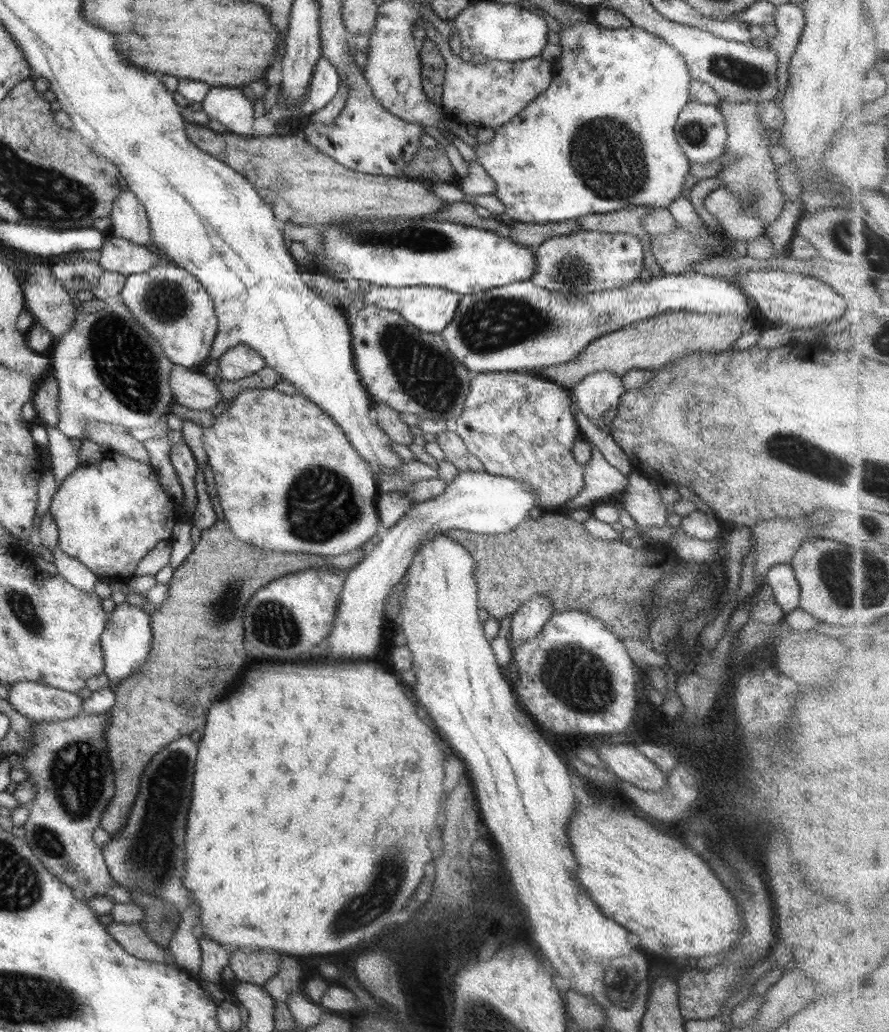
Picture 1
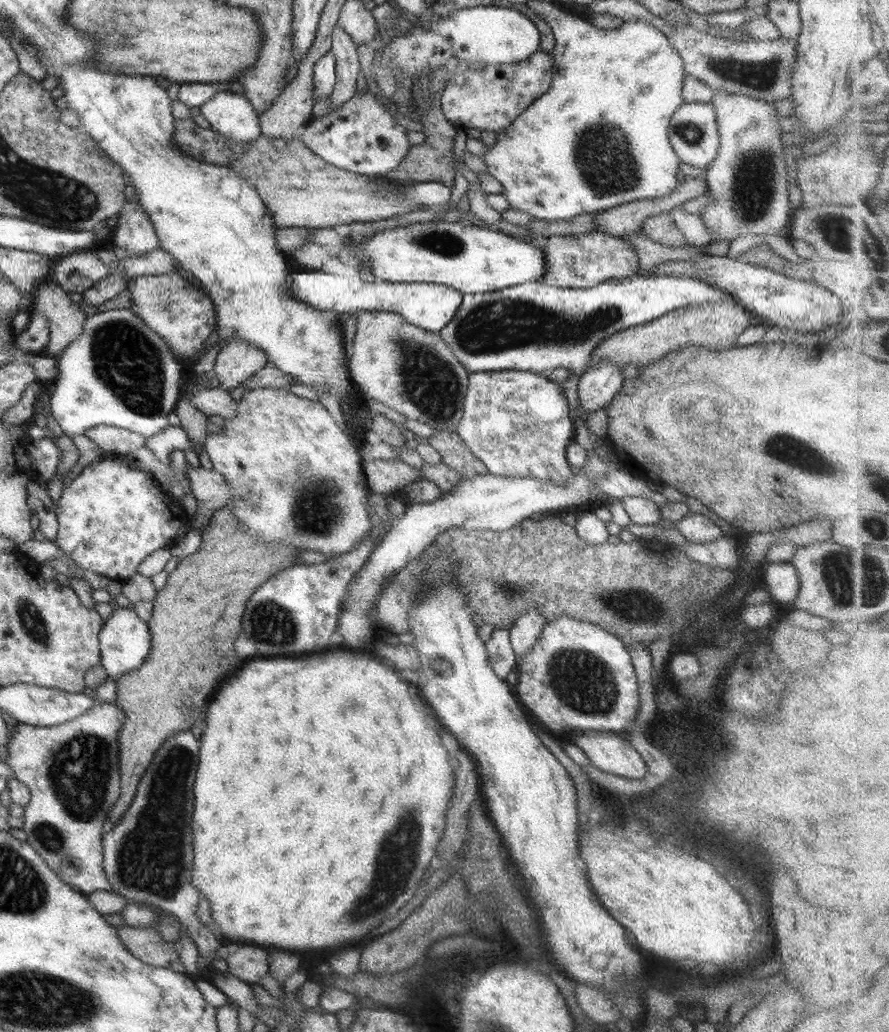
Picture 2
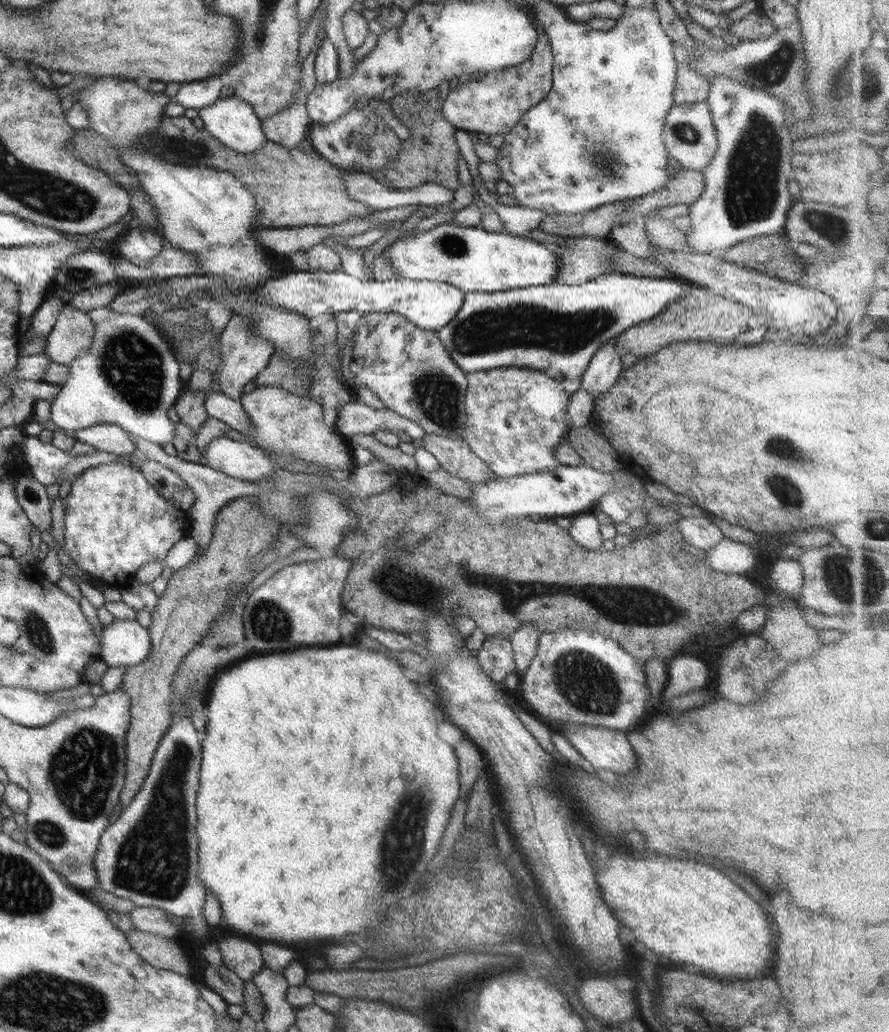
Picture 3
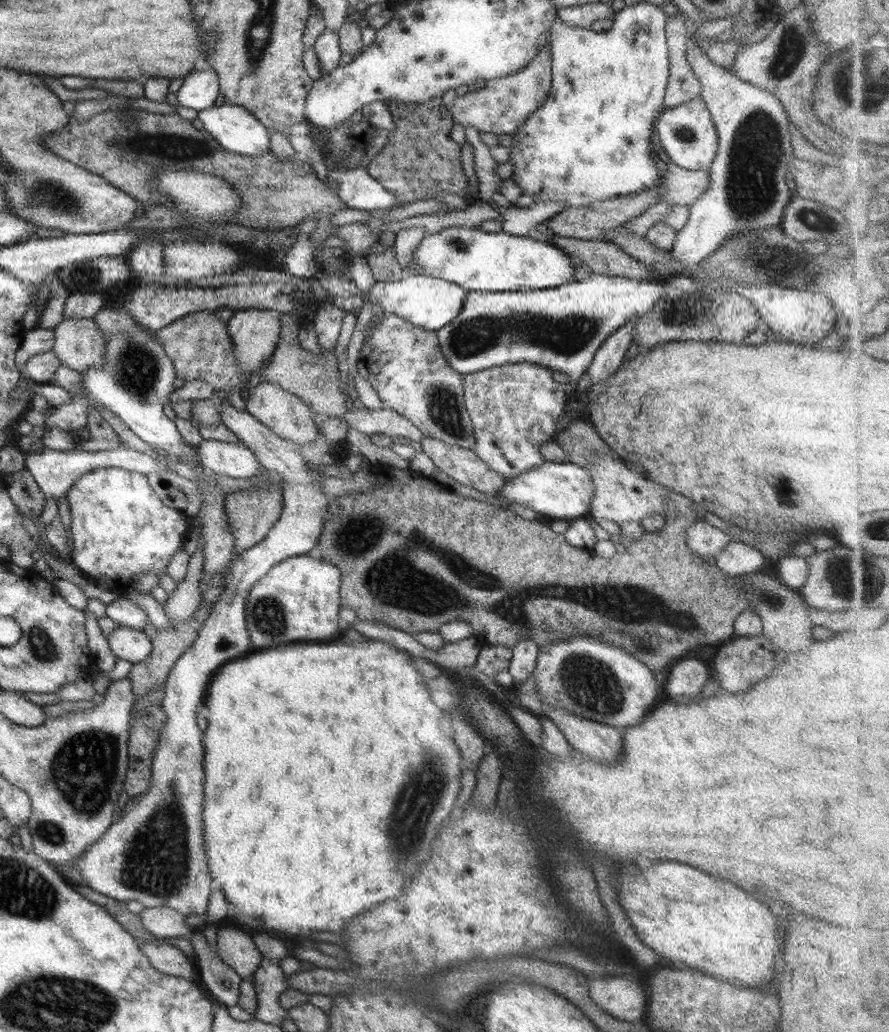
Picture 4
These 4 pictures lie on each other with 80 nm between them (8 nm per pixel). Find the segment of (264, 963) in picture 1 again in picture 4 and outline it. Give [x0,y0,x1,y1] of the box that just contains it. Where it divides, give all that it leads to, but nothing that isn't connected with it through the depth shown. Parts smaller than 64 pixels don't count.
[216,927,262,980]

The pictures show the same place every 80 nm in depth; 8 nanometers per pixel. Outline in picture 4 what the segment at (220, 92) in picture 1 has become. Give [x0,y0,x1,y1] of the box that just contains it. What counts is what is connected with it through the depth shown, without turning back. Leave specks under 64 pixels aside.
[196,103,270,156]

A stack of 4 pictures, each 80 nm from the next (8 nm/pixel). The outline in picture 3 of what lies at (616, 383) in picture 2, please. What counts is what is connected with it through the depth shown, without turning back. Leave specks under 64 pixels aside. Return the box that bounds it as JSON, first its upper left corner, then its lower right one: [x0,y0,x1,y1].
[580,337,622,402]

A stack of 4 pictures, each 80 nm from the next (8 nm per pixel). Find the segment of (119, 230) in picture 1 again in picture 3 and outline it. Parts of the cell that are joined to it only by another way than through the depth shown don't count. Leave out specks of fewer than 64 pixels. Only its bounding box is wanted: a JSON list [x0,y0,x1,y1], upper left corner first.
[115,218,163,266]

